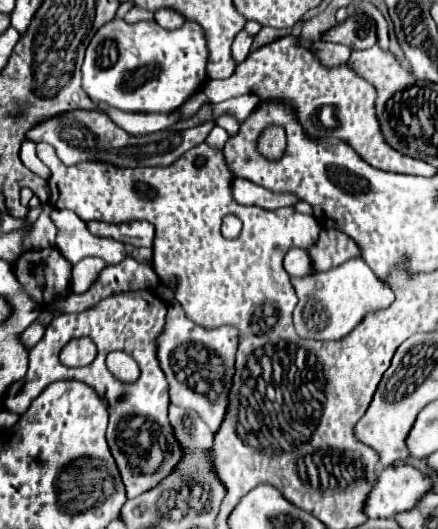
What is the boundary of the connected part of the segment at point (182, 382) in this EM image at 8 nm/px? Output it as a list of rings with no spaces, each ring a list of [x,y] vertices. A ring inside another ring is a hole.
[[[172,302],[162,334],[156,342],[156,358],[170,384],[170,402],[196,410],[208,424],[212,434],[218,432],[226,416],[230,382],[234,376],[234,356],[238,348],[238,330],[234,326],[204,328],[186,318],[182,306]]]

